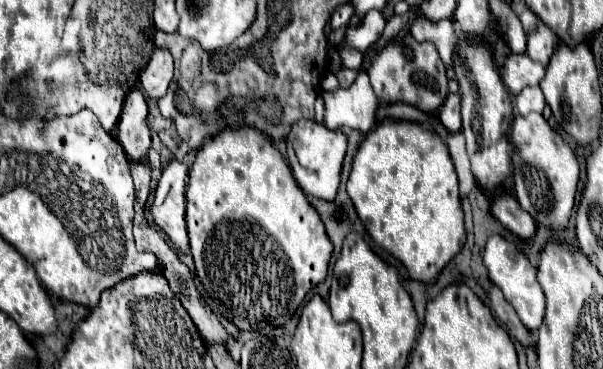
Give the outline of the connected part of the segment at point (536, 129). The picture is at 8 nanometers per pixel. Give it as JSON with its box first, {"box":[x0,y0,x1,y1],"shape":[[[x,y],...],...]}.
{"box":[510,113,580,229],"shape":[[[540,113],[516,115],[510,129],[510,141],[514,145],[514,191],[522,209],[532,213],[532,219],[536,223],[548,225],[552,229],[566,227],[574,207],[574,195],[580,173],[572,149]]]}

